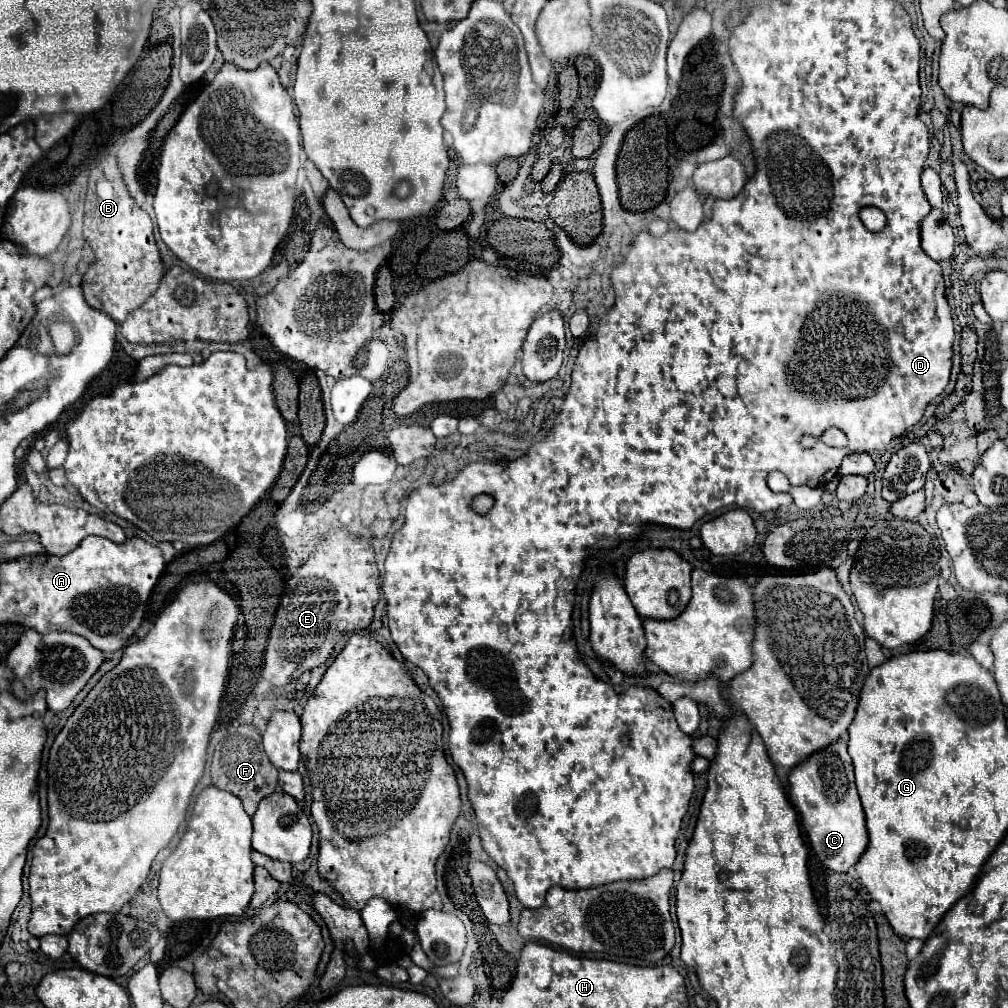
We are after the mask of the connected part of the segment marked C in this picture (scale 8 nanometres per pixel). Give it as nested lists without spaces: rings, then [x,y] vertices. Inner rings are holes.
[[[834,741],[834,745],[812,753],[806,761],[800,761],[788,775],[790,803],[800,815],[800,823],[810,839],[810,845],[824,867],[832,871],[848,871],[864,853],[868,835],[864,825],[864,811],[854,785],[854,767],[846,751],[846,741]]]

